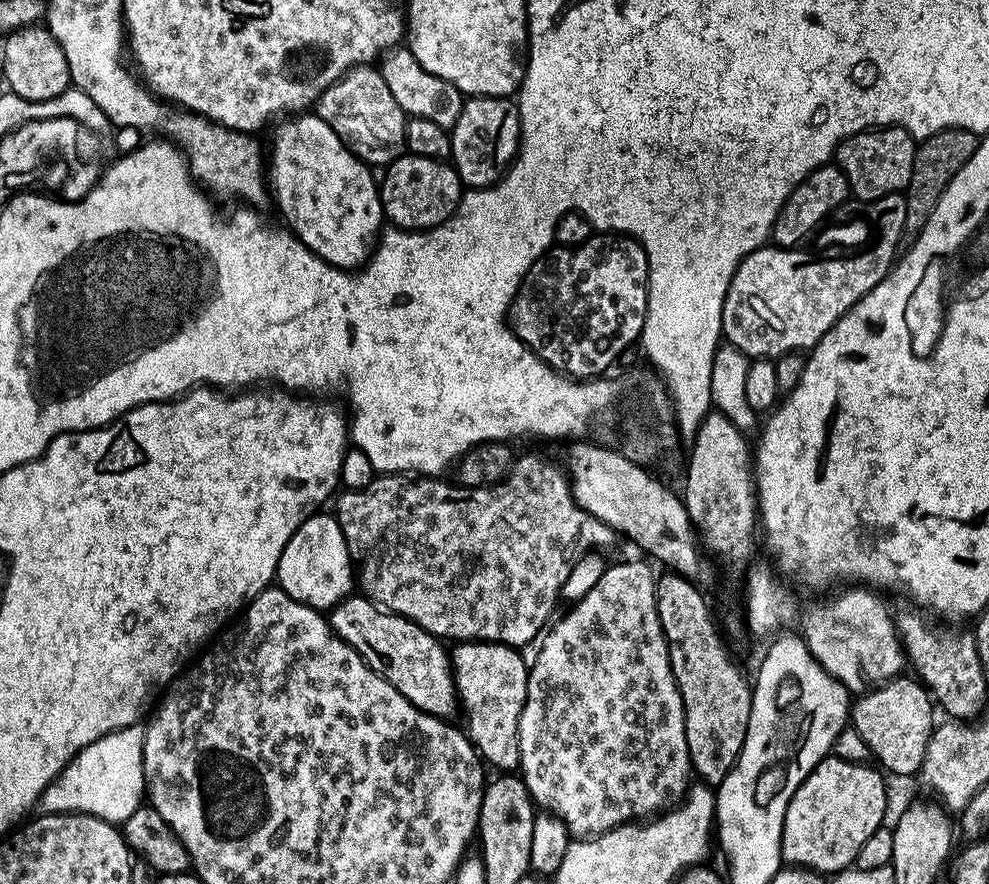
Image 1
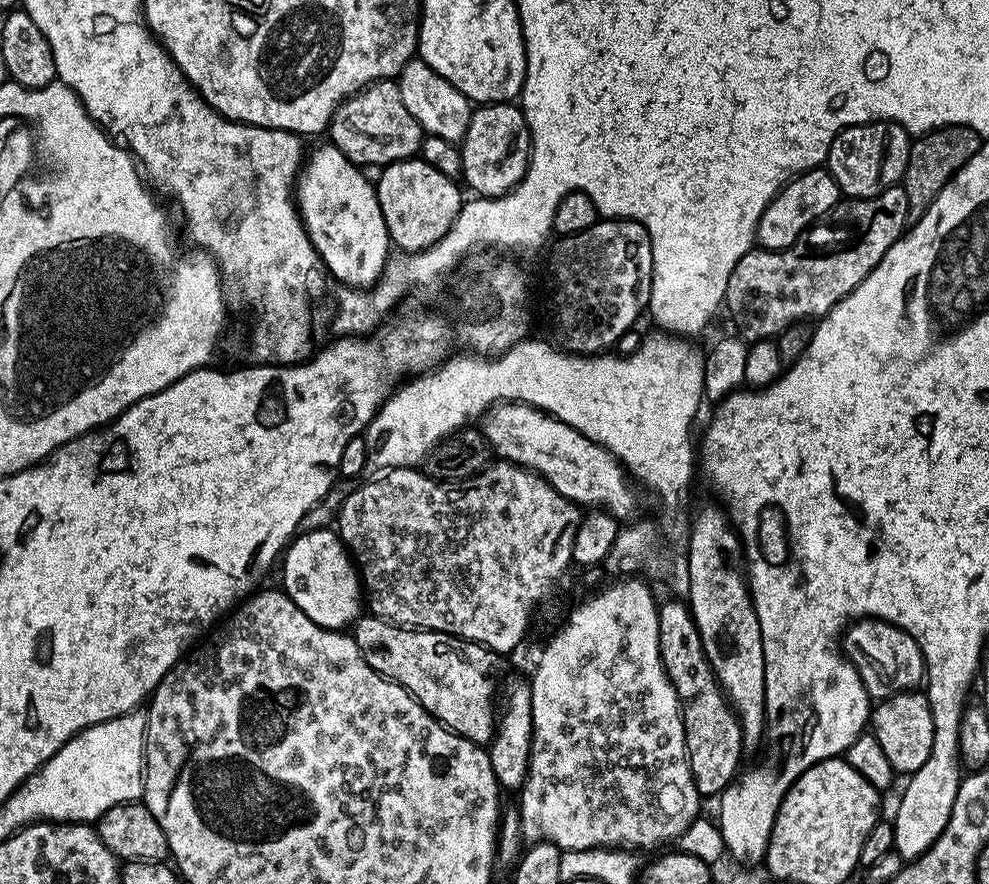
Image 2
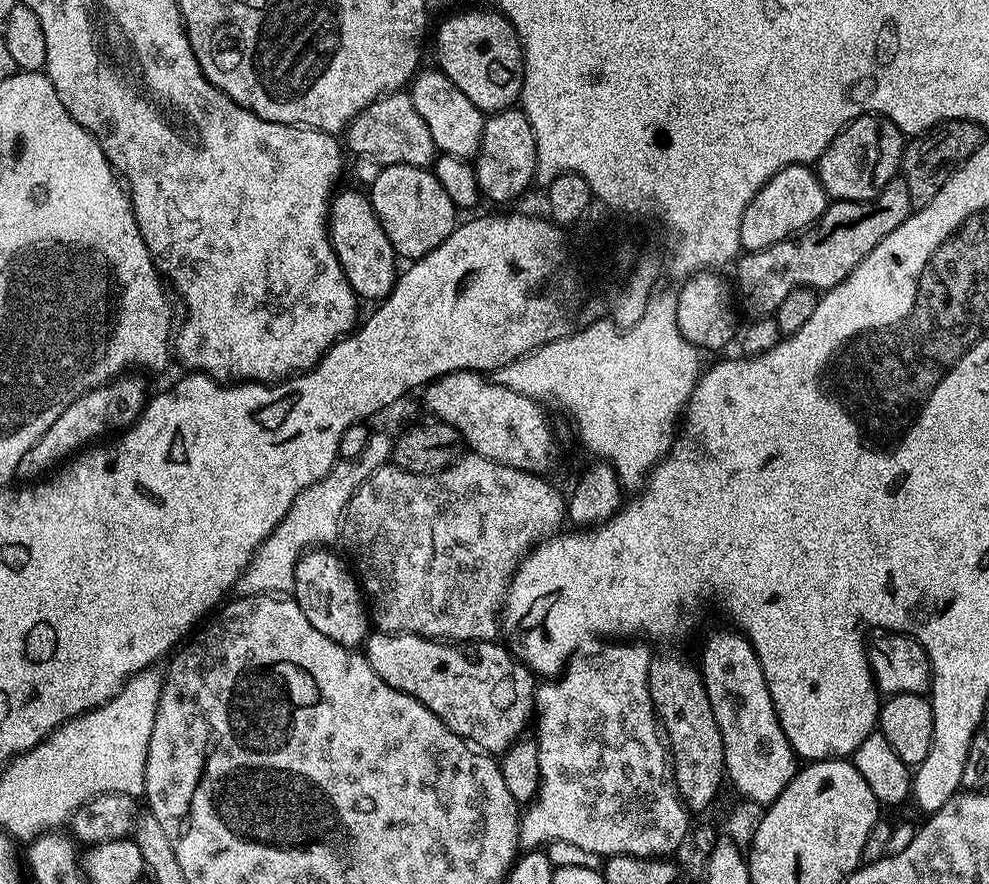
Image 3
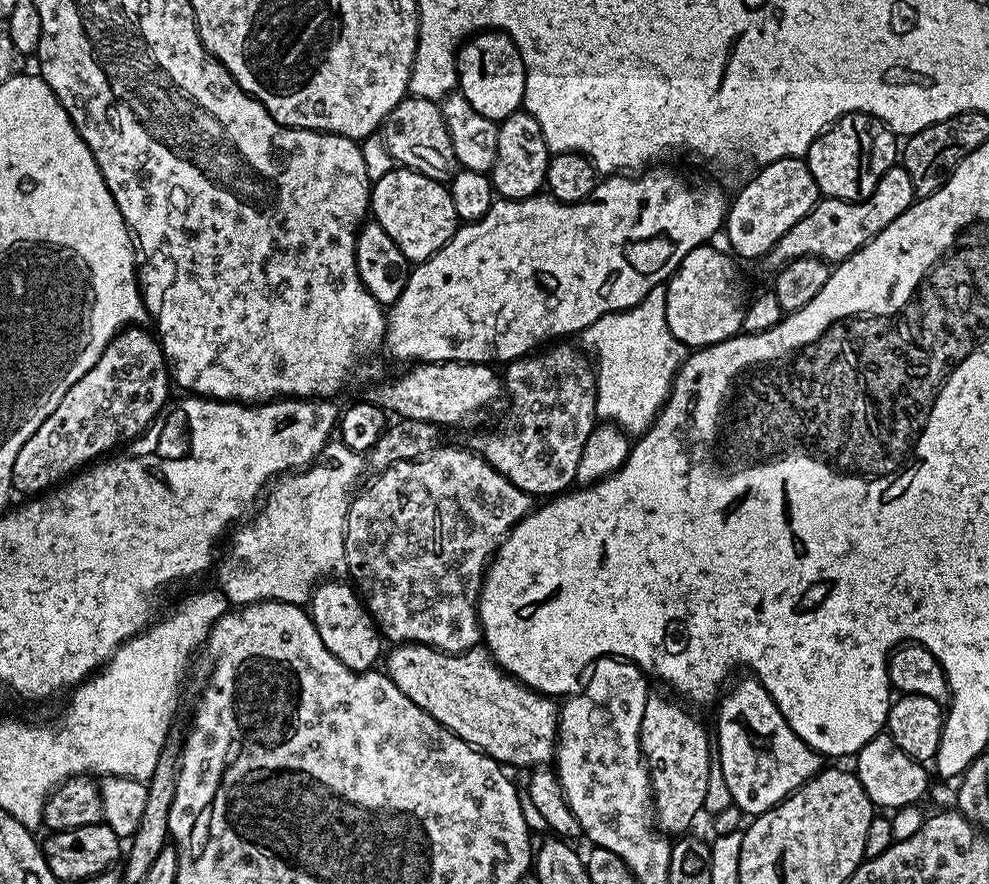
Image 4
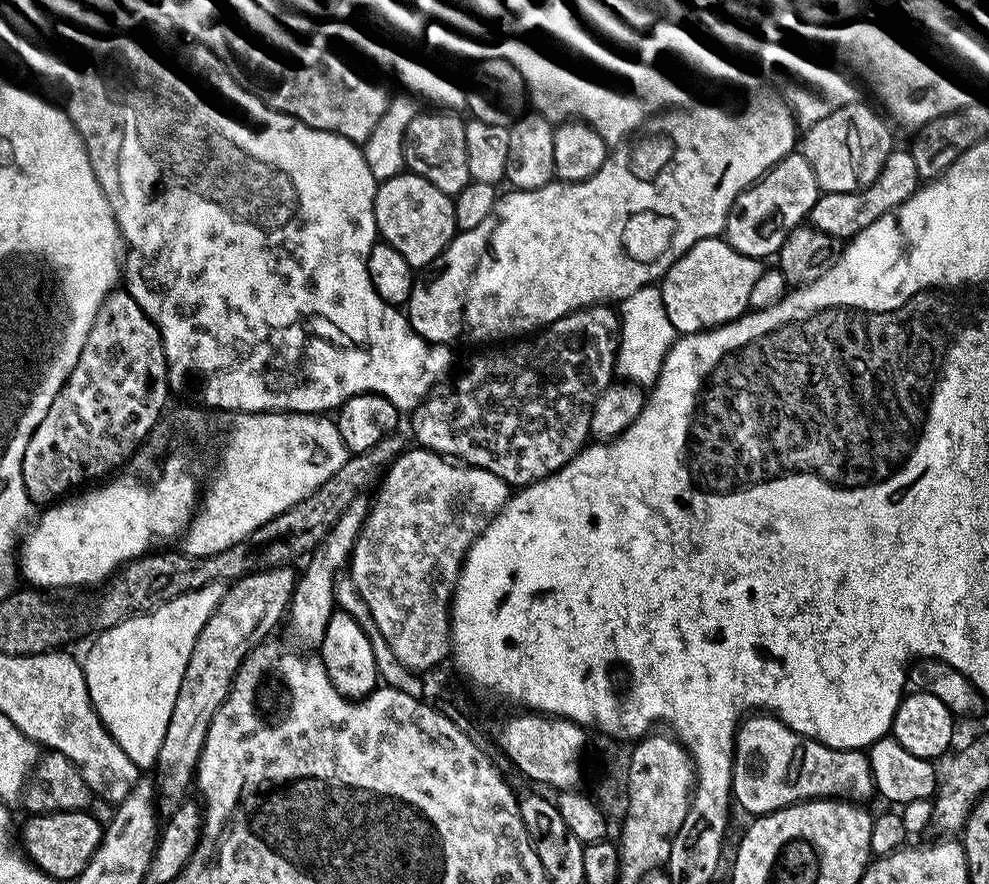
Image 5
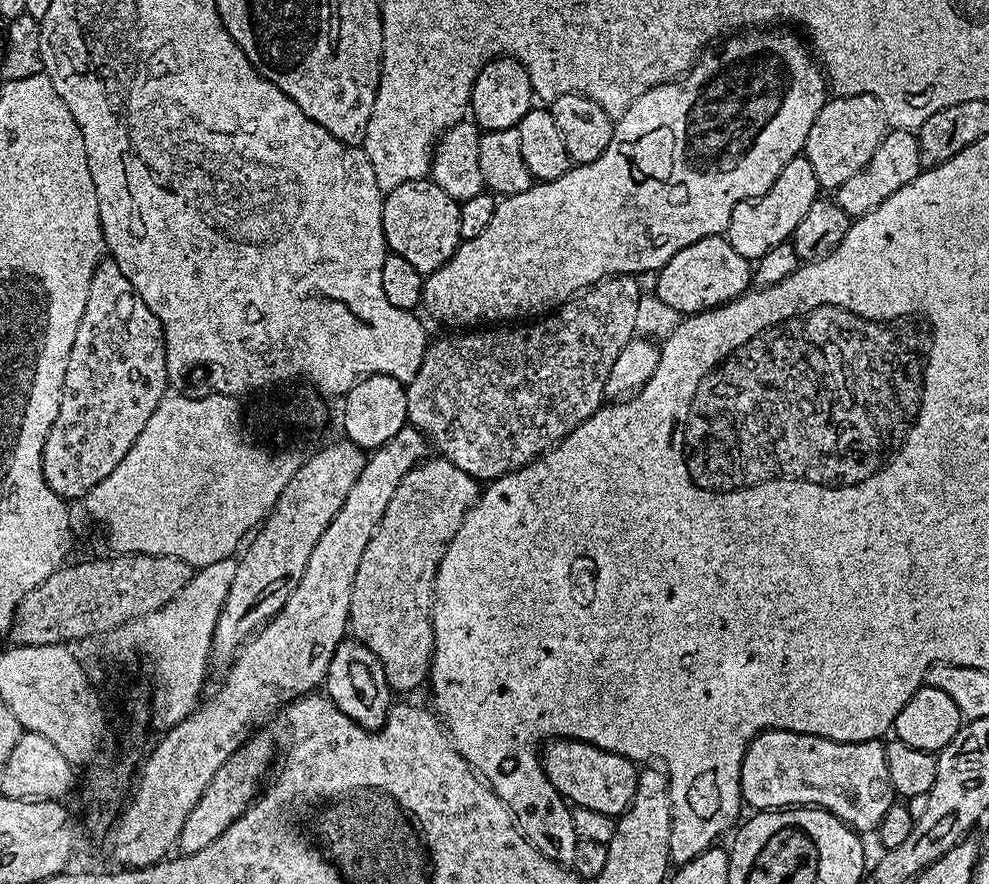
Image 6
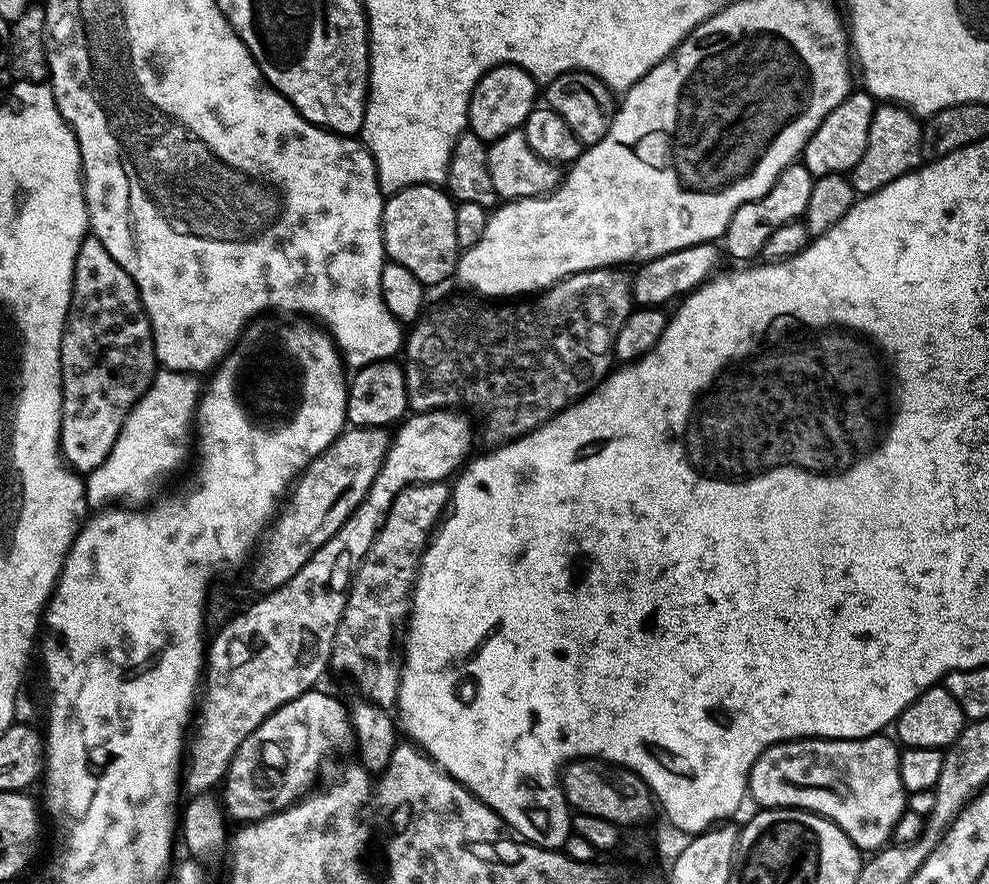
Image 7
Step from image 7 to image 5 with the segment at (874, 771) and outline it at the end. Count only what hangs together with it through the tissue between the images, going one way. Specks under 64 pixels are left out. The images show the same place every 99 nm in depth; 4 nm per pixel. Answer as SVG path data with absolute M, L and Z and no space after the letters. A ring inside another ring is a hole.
M752 714L741 720L736 730L736 749L732 752L732 799L751 814L776 812L801 800L839 798L849 802L868 802L874 796L872 771L867 755L854 748L831 748L809 736L788 728L771 714Z

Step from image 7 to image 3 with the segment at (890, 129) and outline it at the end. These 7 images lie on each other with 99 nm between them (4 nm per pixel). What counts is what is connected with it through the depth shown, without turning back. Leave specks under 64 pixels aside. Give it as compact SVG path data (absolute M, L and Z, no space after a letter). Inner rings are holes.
M903 178L889 182L873 200L832 200L824 215L807 230L789 239L780 240L769 248L757 252L744 252L735 265L735 291L739 299L740 296L744 299L745 306L756 312L752 314L760 318L771 317L776 308L782 306L782 298L786 298L786 294L790 294L796 288L827 290L841 284L860 265L862 258L866 258L866 254L870 254L870 250L874 250L874 246L878 246L878 242L886 238L886 234L898 230L898 226L902 226L902 222L906 222L906 218L912 215L913 211L910 189L906 187Z

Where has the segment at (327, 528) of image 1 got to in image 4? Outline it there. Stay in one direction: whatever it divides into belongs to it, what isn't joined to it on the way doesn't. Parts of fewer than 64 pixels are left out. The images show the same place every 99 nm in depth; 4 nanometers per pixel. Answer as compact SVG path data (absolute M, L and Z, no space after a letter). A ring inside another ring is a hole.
M328 578L317 583L312 589L310 601L312 624L318 630L322 642L326 642L326 650L330 650L330 654L334 654L334 658L338 658L342 666L355 672L366 672L375 665L372 663L380 656L380 644L382 645L380 629L376 627L376 622L368 611L365 601L358 595L357 589L351 583L348 583L349 585L343 583L346 583L343 579Z

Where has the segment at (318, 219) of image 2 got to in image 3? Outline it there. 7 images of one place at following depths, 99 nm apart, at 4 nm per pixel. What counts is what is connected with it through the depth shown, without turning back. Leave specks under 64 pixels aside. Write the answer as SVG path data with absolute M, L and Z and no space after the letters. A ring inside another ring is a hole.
M360 192L335 193L328 213L328 237L332 240L332 249L336 251L338 262L356 291L357 297L379 302L392 293L398 279L398 257L392 248L382 222L372 209L372 201Z

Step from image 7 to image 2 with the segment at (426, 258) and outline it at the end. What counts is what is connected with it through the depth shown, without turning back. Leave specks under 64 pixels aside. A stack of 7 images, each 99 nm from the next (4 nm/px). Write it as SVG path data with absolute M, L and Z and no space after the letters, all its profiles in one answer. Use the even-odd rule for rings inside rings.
M419 158L383 165L381 172L384 173L381 174L380 180L375 181L376 197L378 206L382 206L382 218L386 218L389 241L401 252L425 252L454 226L454 218L458 218L462 203L461 185L453 177L442 174L442 170L434 170L434 166Z

